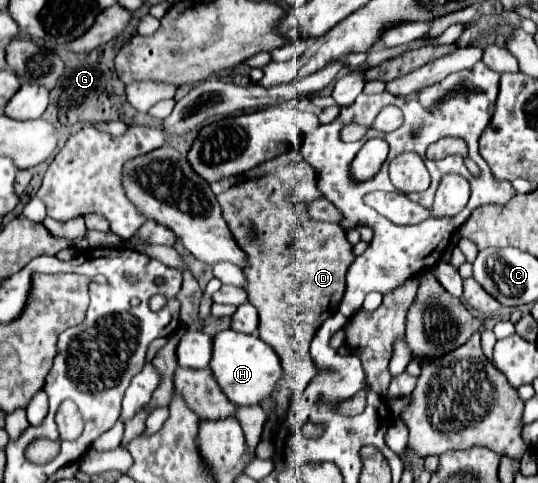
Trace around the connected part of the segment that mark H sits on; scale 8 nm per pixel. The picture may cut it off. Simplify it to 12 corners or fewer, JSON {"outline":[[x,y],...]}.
{"outline":[[256,334],[212,338],[210,370],[234,406],[260,404],[282,376]]}

